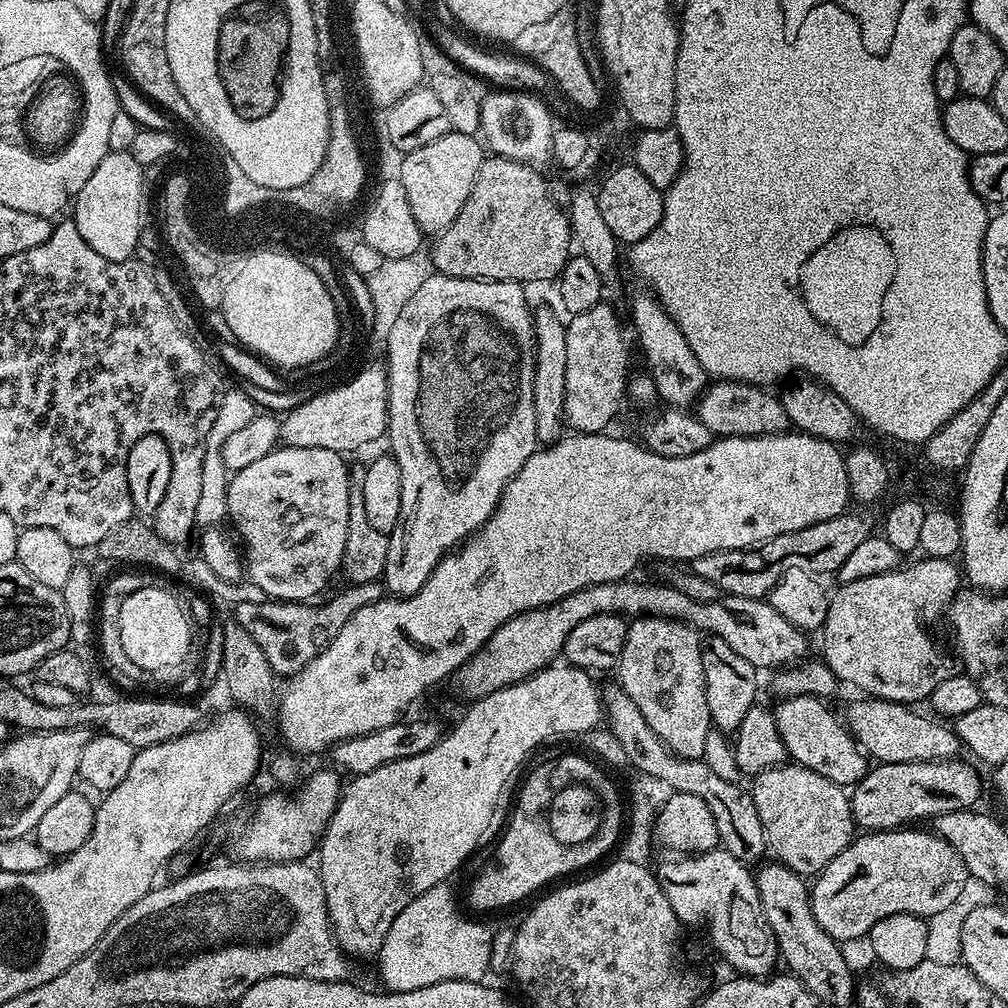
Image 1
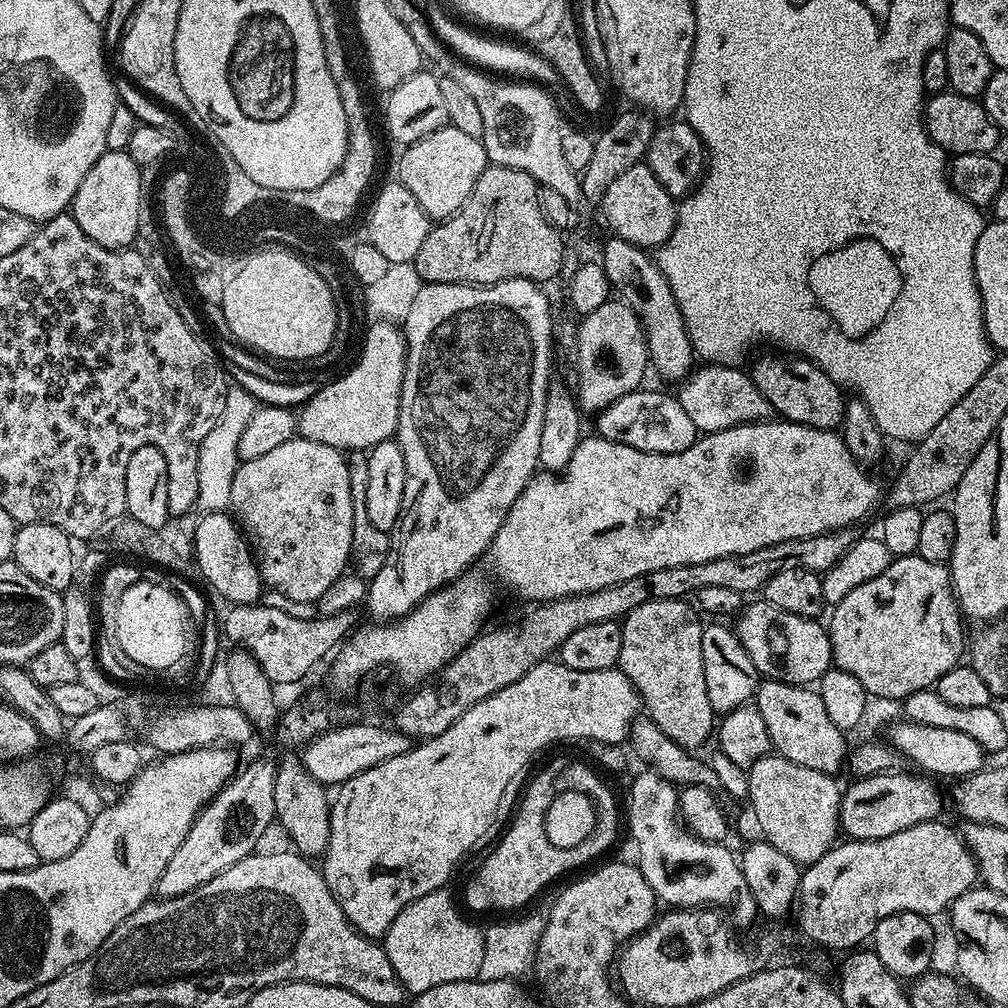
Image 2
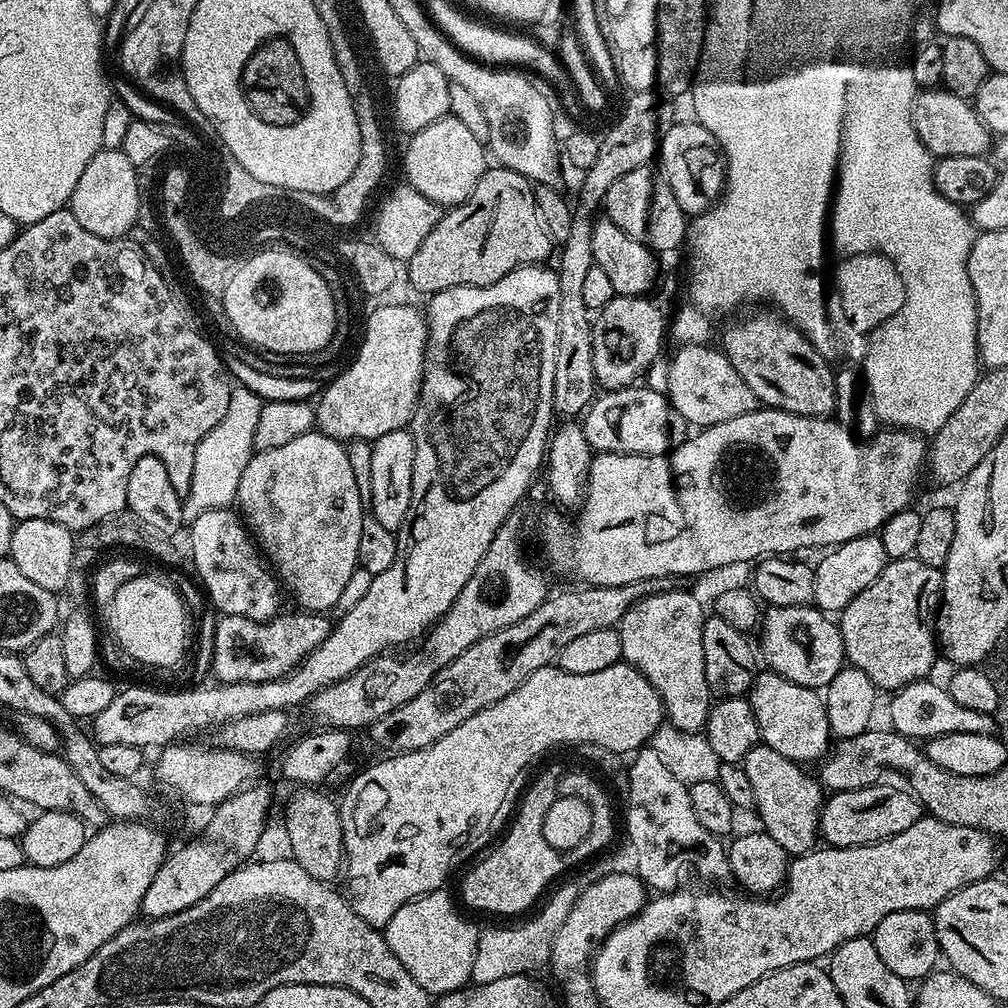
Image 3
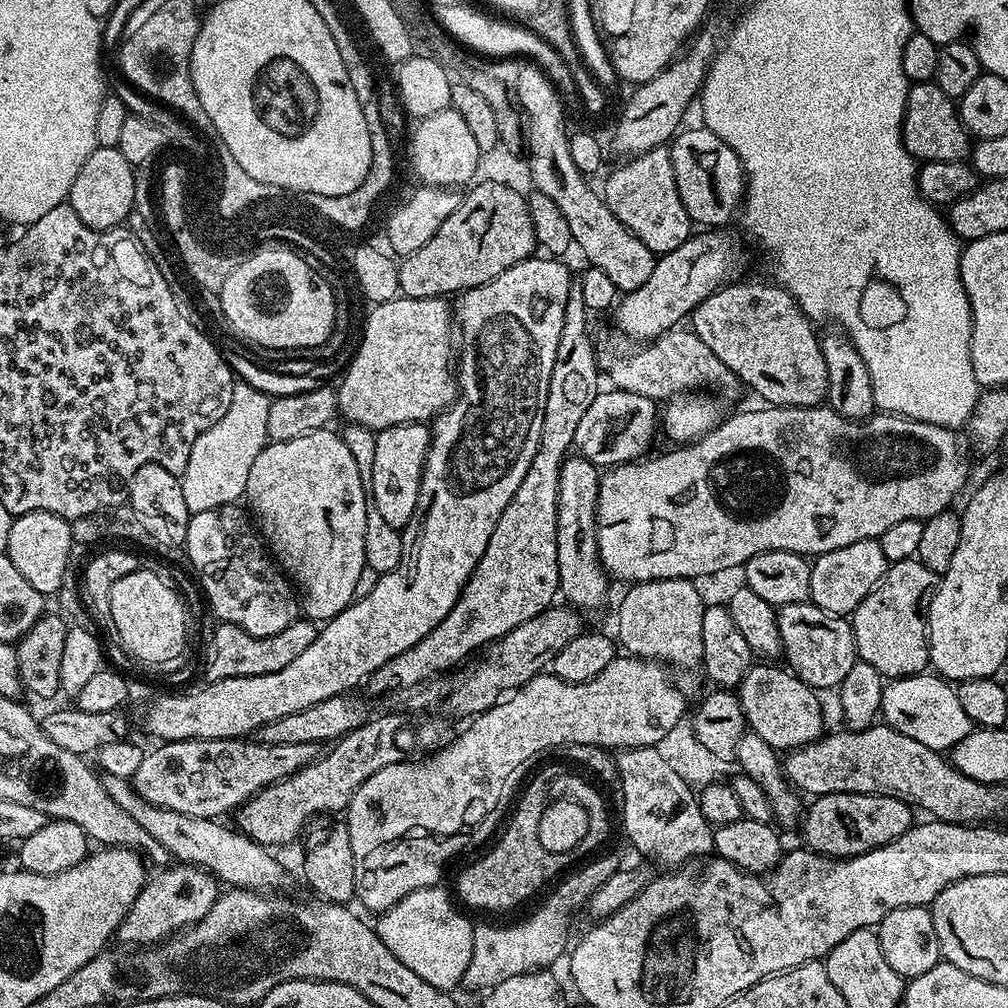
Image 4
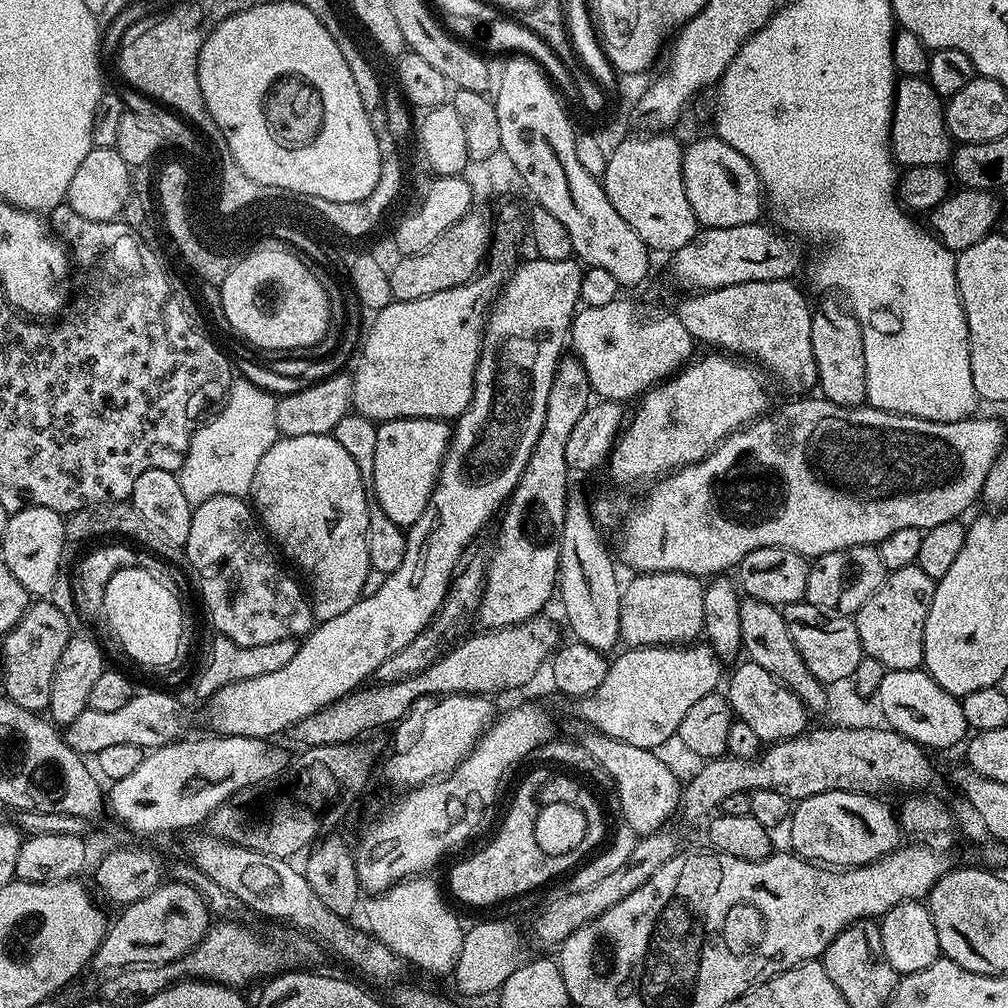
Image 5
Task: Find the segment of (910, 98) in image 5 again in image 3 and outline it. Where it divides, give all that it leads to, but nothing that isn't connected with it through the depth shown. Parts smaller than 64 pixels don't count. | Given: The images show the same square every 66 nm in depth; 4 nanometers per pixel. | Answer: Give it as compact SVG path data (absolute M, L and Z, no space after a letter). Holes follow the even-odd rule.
M943 86L917 91L912 102L912 125L922 146L936 158L954 154L983 156L994 144L992 131L984 125L982 118L978 118L975 107L958 98L958 94L950 94Z

